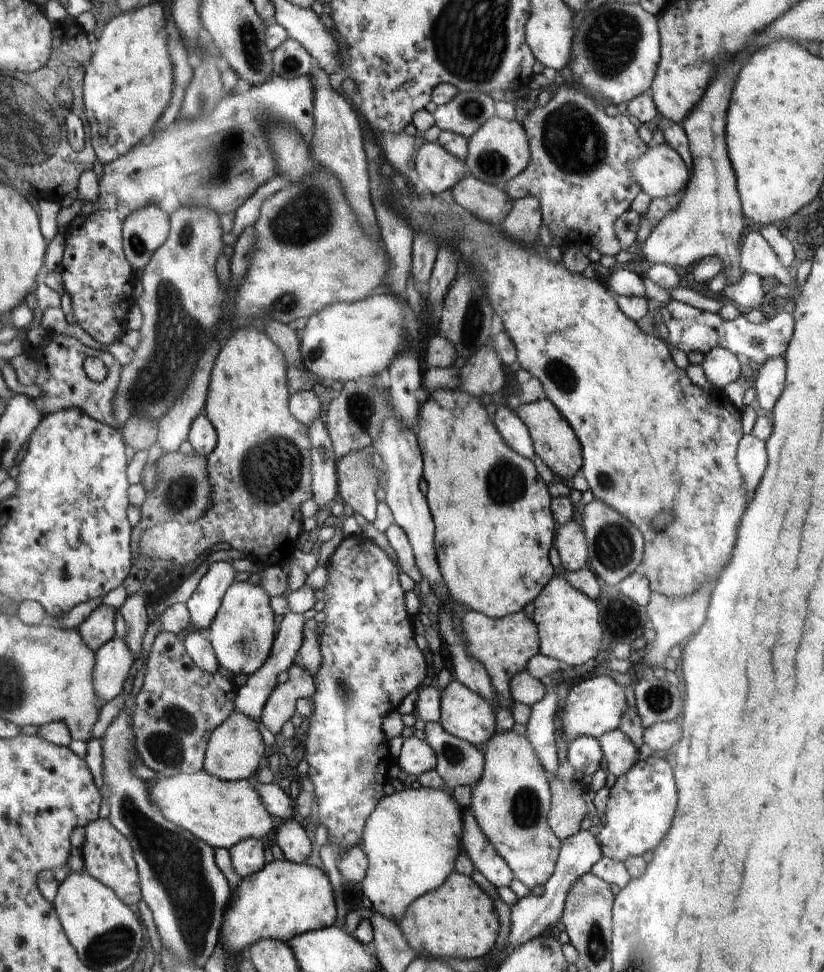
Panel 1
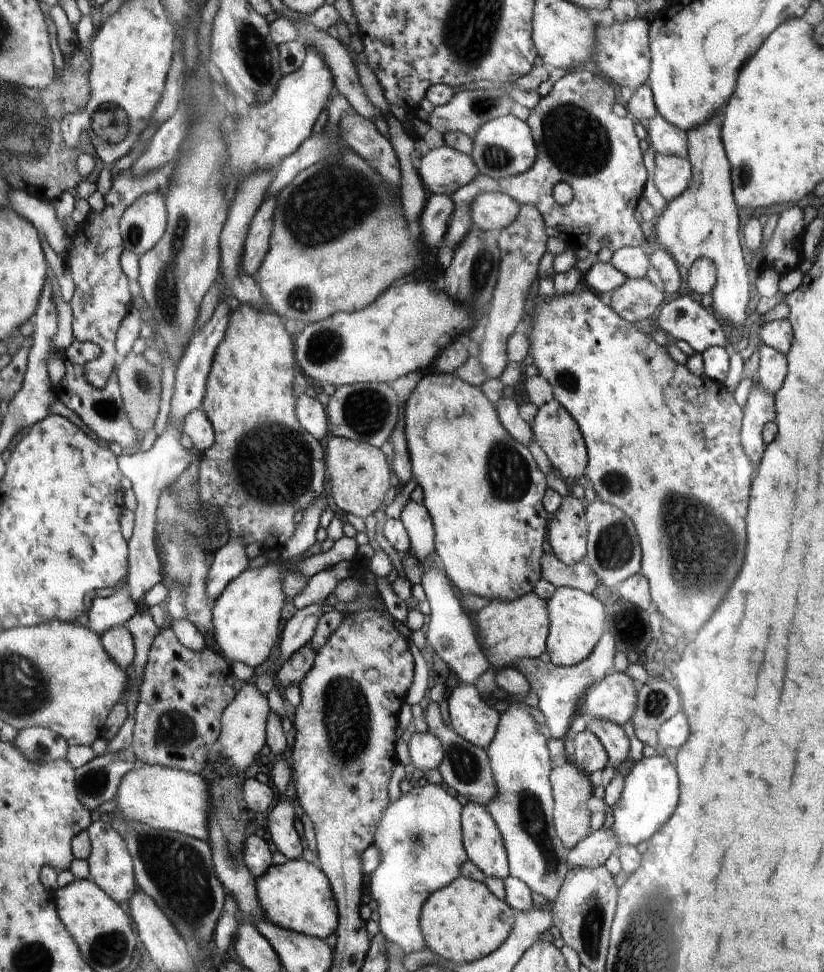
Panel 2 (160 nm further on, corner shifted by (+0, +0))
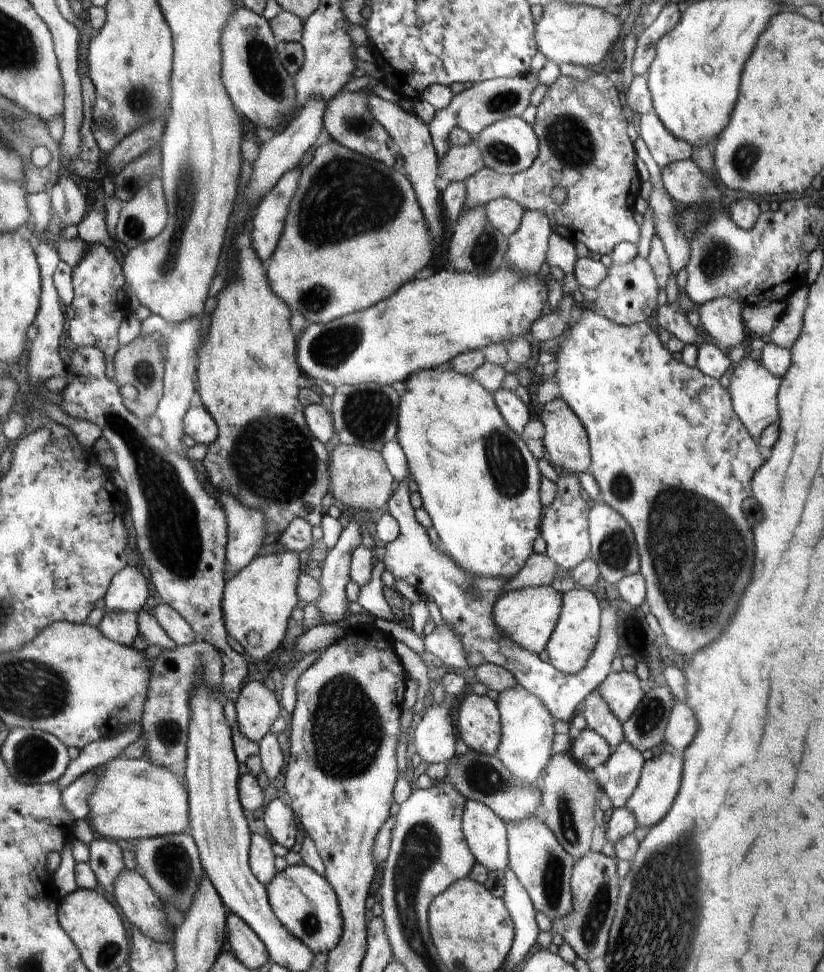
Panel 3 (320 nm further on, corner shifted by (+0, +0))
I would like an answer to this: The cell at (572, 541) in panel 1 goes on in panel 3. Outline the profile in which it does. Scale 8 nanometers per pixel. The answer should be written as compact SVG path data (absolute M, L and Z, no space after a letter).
M564 471L559 474L556 480L556 498L554 502L546 508L544 522L542 523L542 538L546 542L545 554L554 560L560 568L572 570L577 568L578 564L585 563L586 558L590 556L590 542L588 540L588 504L582 498L582 486L576 473Z

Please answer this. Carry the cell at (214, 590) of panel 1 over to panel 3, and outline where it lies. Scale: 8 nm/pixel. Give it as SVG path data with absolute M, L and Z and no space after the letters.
M232 494L218 495L226 517L230 516L228 560L237 572L246 568L263 549L264 516L262 512L244 506Z

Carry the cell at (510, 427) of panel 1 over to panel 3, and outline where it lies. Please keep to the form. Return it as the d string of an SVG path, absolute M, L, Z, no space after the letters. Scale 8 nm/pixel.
M499 389L495 394L498 409L509 428L518 436L524 434L524 429L530 420L531 413L514 391Z

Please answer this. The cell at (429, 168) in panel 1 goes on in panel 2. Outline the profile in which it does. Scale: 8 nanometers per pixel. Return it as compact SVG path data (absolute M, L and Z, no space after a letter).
M446 146L428 150L422 156L417 172L428 194L448 197L479 175L470 155Z

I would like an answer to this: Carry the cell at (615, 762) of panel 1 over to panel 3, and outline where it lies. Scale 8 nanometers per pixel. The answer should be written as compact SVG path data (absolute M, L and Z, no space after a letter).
M600 690L594 691L584 706L583 714L588 723L587 729L594 730L598 736L602 736L612 752L616 750L625 739L624 725L610 712Z

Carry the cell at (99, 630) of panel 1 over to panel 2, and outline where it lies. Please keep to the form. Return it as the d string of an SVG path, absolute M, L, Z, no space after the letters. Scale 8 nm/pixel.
M126 585L116 590L108 598L92 597L88 628L99 637L113 628L122 627L139 610L137 602L134 602L126 590Z

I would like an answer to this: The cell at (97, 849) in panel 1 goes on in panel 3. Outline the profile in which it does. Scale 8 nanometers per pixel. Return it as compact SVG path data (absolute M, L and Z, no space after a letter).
M95 836L89 845L89 866L102 892L112 892L112 884L124 873L124 860L118 841L106 836Z

